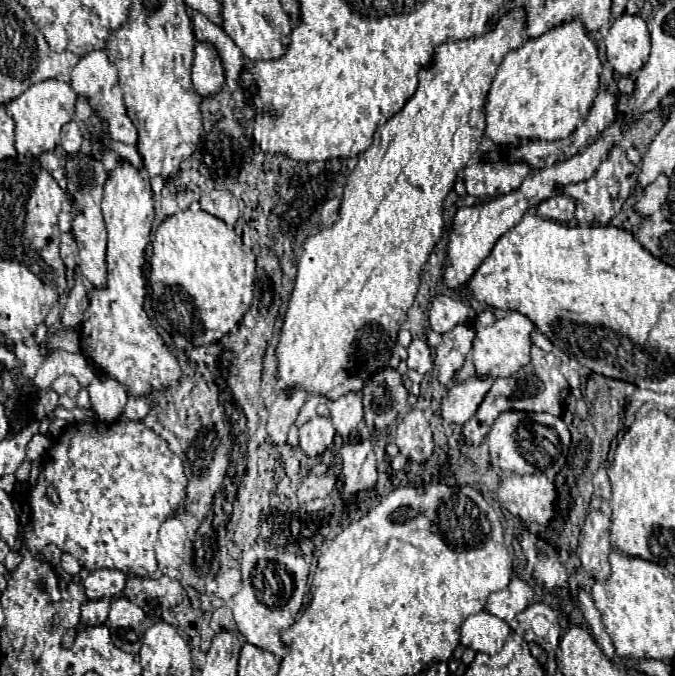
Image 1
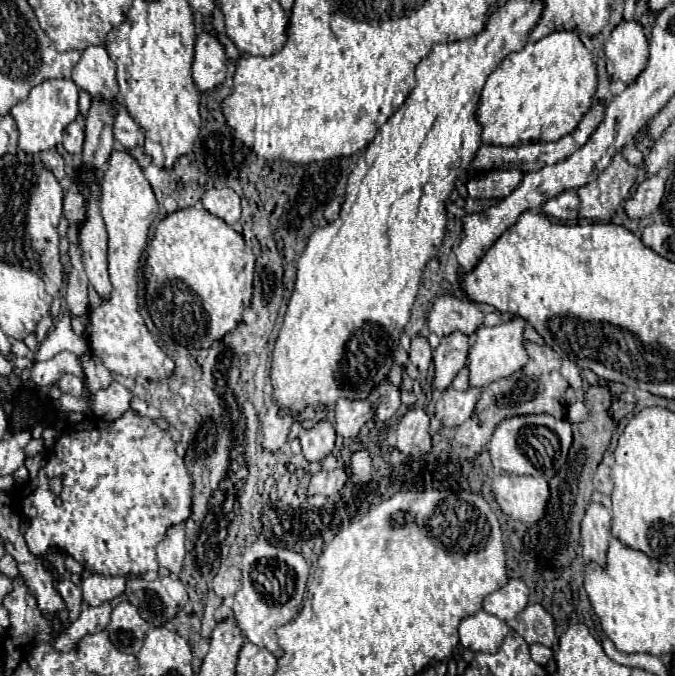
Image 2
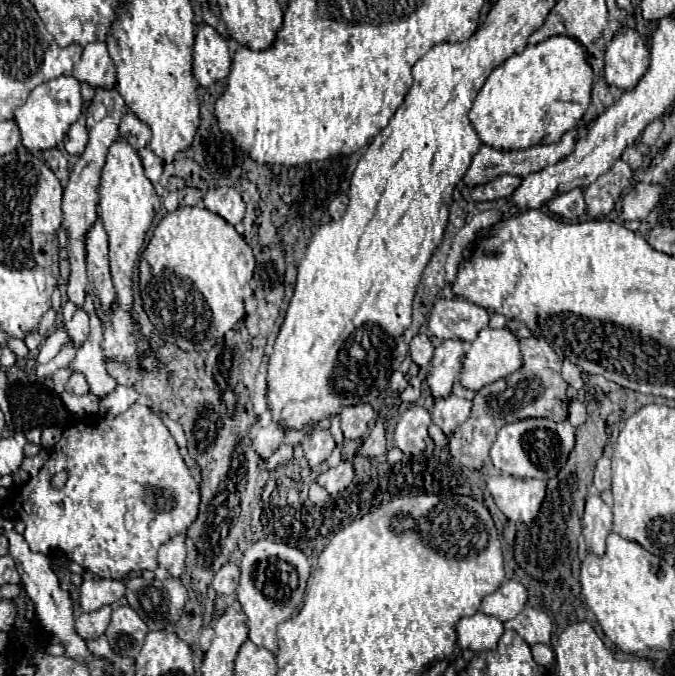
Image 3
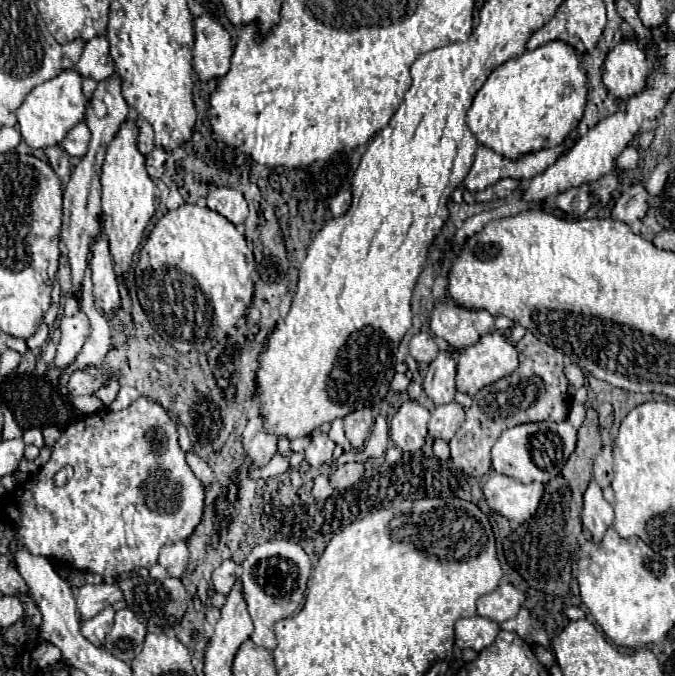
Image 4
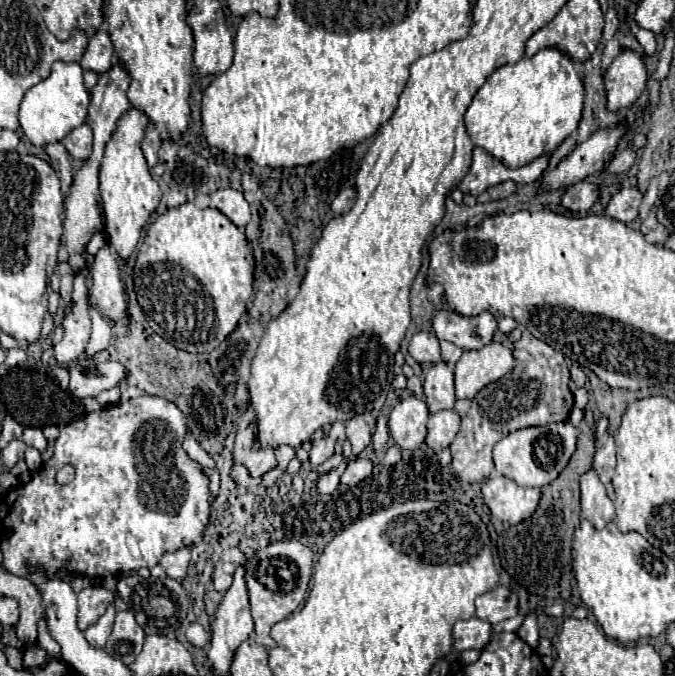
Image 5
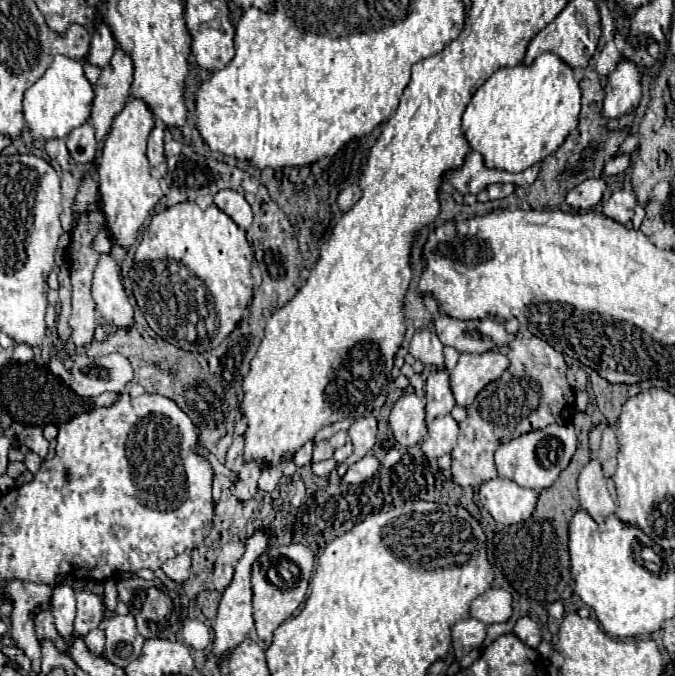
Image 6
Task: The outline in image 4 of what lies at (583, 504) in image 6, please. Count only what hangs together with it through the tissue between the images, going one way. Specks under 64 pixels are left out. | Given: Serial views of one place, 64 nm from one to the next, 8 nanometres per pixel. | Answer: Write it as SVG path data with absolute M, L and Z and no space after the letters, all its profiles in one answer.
M590 480L584 492L584 510L582 510L584 528L590 528L594 540L602 540L606 528L610 528L612 522L614 522L612 504L604 500L602 488L594 480Z

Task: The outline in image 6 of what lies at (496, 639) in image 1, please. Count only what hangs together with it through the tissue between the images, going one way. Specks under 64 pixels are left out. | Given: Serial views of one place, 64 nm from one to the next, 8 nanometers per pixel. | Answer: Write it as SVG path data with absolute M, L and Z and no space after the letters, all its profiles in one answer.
M476 618L460 620L452 626L452 646L456 658L466 656L470 650L480 648L486 638L486 626Z

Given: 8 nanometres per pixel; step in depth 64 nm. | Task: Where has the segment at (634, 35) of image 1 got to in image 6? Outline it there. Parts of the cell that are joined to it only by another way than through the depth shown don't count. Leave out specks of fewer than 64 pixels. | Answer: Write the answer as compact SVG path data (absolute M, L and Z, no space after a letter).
M620 60L616 70L610 74L604 98L604 118L620 118L636 110L642 96L640 70L628 60Z

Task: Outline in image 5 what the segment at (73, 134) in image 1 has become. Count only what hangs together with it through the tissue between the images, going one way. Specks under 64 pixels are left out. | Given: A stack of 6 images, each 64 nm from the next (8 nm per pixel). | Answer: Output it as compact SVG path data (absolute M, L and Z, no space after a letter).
M82 124L78 128L74 128L64 140L62 144L66 146L66 150L70 152L72 158L76 160L86 160L92 154L92 128L88 124Z

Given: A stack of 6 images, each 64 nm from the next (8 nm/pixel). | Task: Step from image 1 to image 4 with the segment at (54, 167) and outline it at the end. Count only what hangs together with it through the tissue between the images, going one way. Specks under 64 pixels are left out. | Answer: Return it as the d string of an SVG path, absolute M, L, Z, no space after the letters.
M50 146L44 152L48 156L48 162L50 162L52 170L58 174L58 178L66 186L68 180L70 180L70 160L68 160L68 154L60 146Z

